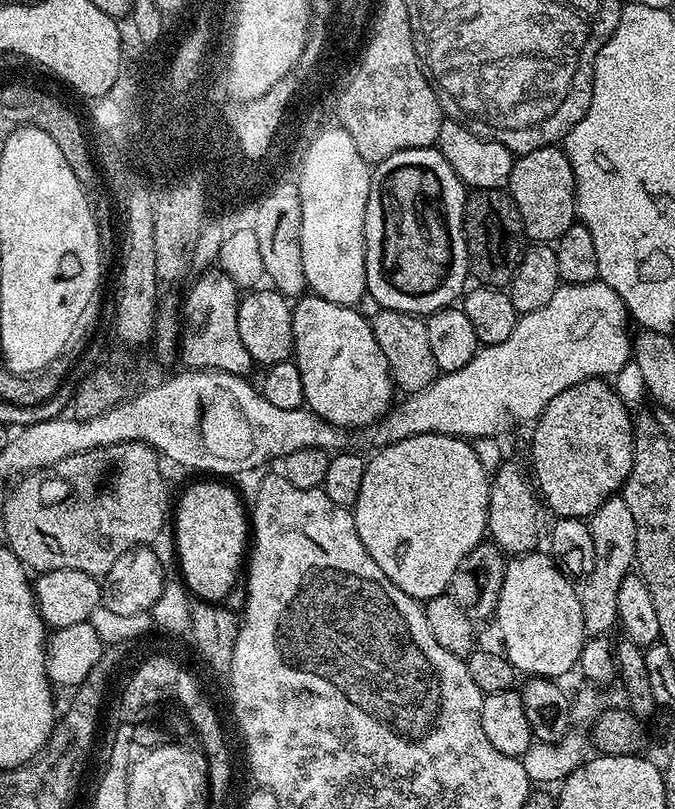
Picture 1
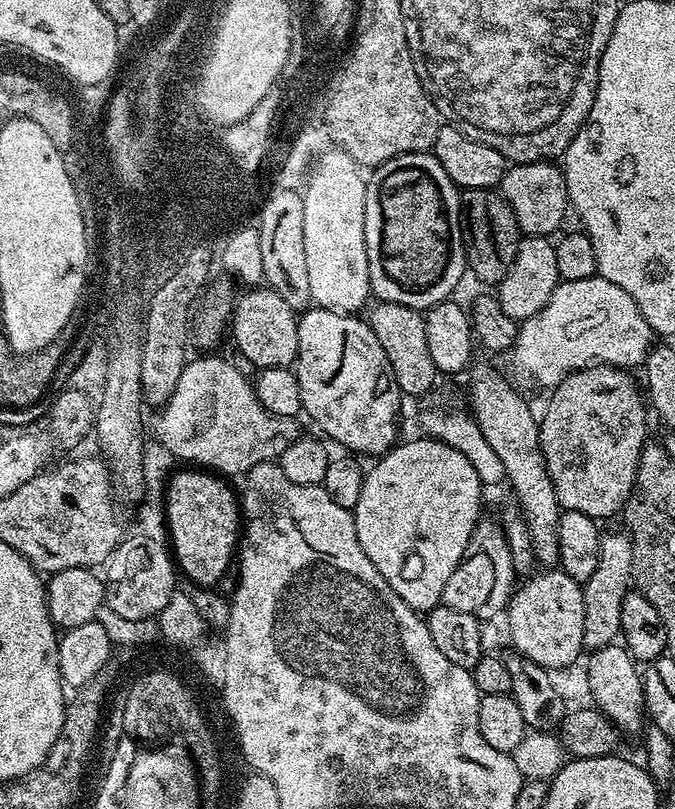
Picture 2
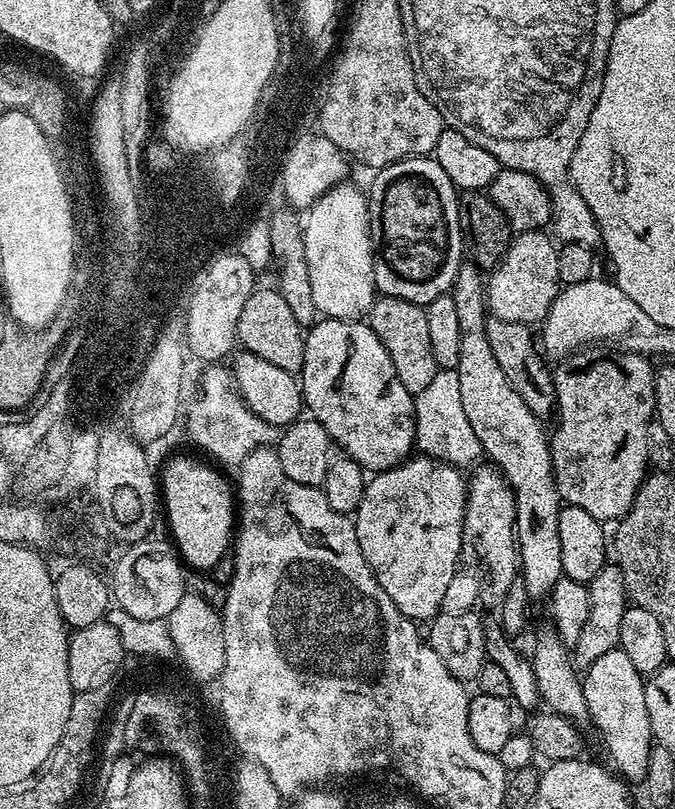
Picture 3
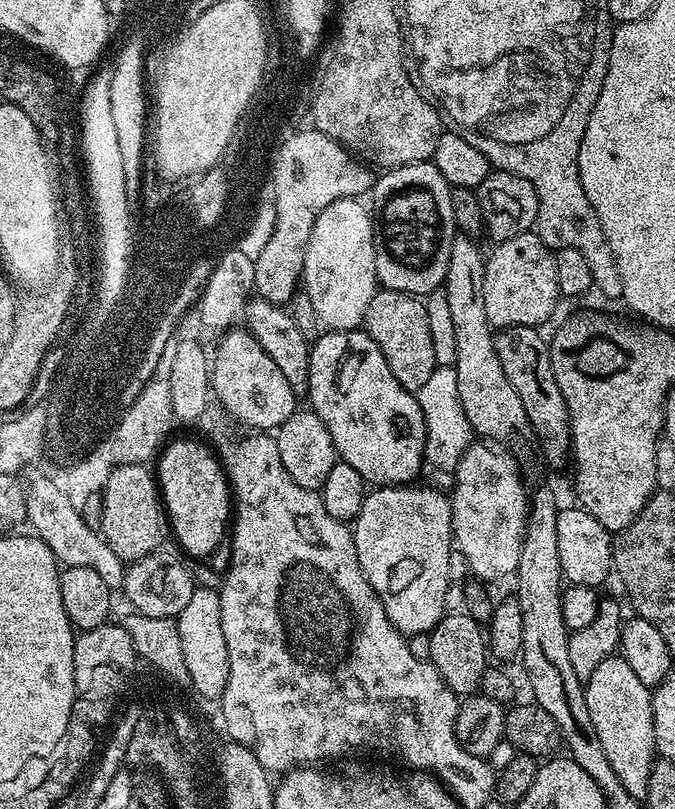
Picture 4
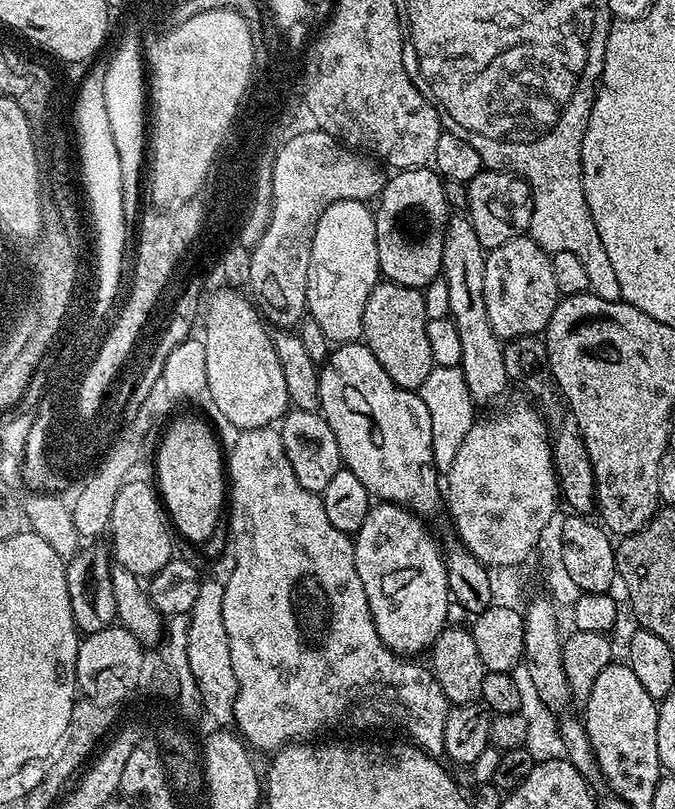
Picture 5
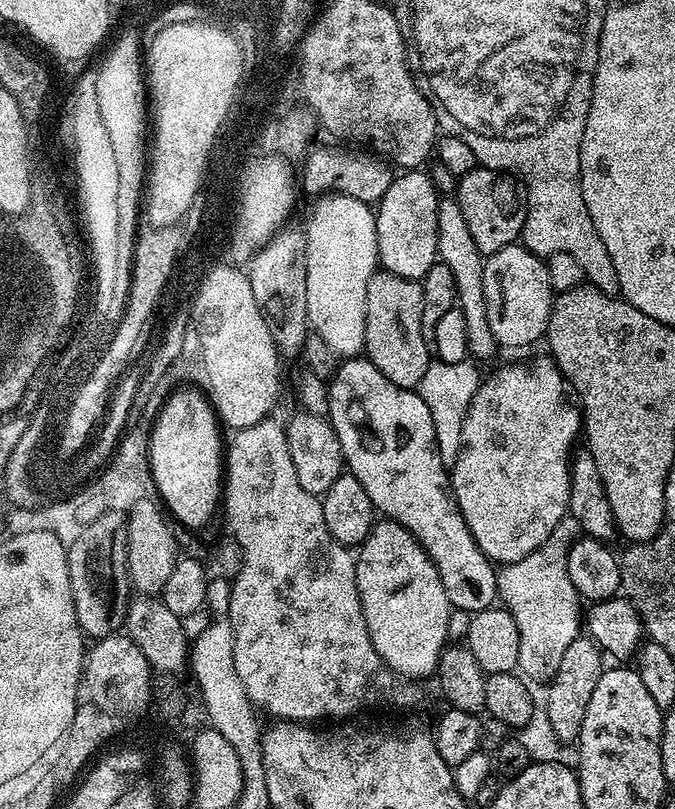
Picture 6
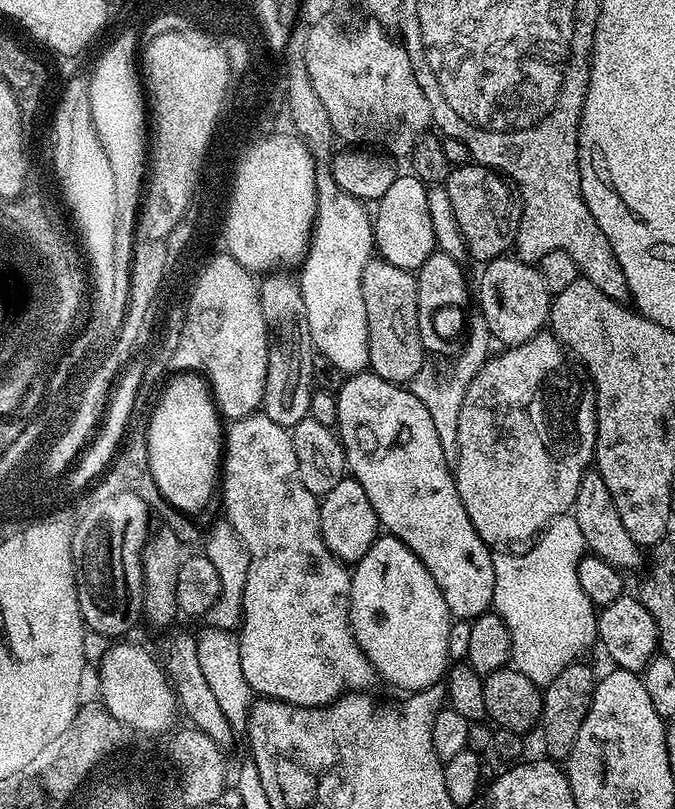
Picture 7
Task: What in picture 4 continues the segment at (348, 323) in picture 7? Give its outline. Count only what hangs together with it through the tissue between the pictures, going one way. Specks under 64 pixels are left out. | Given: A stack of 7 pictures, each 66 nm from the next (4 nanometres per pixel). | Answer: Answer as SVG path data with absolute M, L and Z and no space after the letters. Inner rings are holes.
M359 199L335 200L318 214L310 242L304 255L302 288L307 292L310 302L314 302L314 314L318 314L321 325L333 332L351 332L364 323L364 315L370 306L370 298L378 291L376 279L376 233L374 220L369 209L360 205Z

